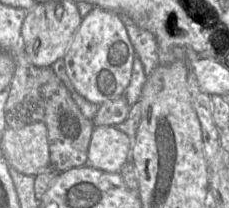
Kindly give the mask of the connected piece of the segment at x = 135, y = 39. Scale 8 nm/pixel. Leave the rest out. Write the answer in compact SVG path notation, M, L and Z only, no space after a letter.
M122 16L122 21L135 55L140 59L145 75L148 77L159 65L159 47L156 38L151 32L138 27L129 17Z

